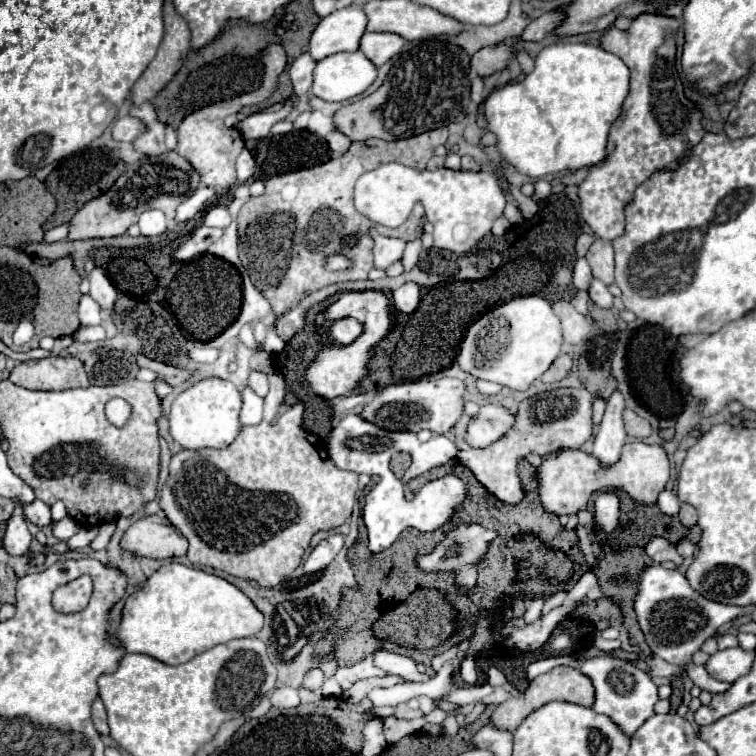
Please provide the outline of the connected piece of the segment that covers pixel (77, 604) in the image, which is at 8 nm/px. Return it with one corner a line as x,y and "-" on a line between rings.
80,575
80,579
74,579
72,583
66,583
64,587
58,587
52,597
52,605
58,613
70,615
76,611
84,611
88,607
92,597
92,579
88,575

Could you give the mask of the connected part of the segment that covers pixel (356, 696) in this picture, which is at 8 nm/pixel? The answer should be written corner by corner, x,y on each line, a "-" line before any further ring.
396,675
358,680
358,683
354,683
354,685
343,694
343,699
350,701
350,703
360,703
360,701
370,693
370,689
391,687
396,684
404,684
405,682
407,681

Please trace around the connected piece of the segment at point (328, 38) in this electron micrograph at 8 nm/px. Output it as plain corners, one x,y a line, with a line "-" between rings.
348,5
332,15
324,17
310,39
310,55
320,61
328,55
340,51
356,51
360,47
360,39
366,33
368,17
364,15
364,7

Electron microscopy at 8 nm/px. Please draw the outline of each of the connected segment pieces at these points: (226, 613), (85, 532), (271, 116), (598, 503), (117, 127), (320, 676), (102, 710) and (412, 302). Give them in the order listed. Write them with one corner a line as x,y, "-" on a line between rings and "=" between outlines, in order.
168,563
160,567
152,577
148,577
146,583
126,599
124,615
118,627
118,639
128,653
146,653
162,663
180,665
220,643
228,643
240,637
254,637
258,635
260,627
264,627
262,611
236,585
194,567
=
82,527
74,537
70,537
66,541
68,543
68,551
76,551
76,549
86,547
96,535
98,535
98,527
=
290,103
284,105
284,109
280,109
278,113
268,113
268,111
260,111
260,113
254,113
246,119
242,119
238,123
238,131
242,135
242,139
262,139
270,133
272,125
278,123
278,121
284,121
290,113
=
598,495
594,501
594,513
596,521
604,531
618,529
620,519
620,499
616,495
=
126,115
122,119
118,119
112,127
112,137
116,141
134,141
138,139
142,133
148,131
148,125
138,119
138,117
132,117
132,115
=
310,669
304,677
302,687
310,689
312,693
322,695
322,686
324,683
324,673
320,669
=
96,699
92,703
92,719
94,719
94,725
96,725
98,733
108,735
108,715
106,715
106,707
104,707
102,699
=
412,281
404,283
402,287
398,287
394,293
392,293
392,301
396,305
398,311
402,313
414,313
418,303
420,303
420,287

